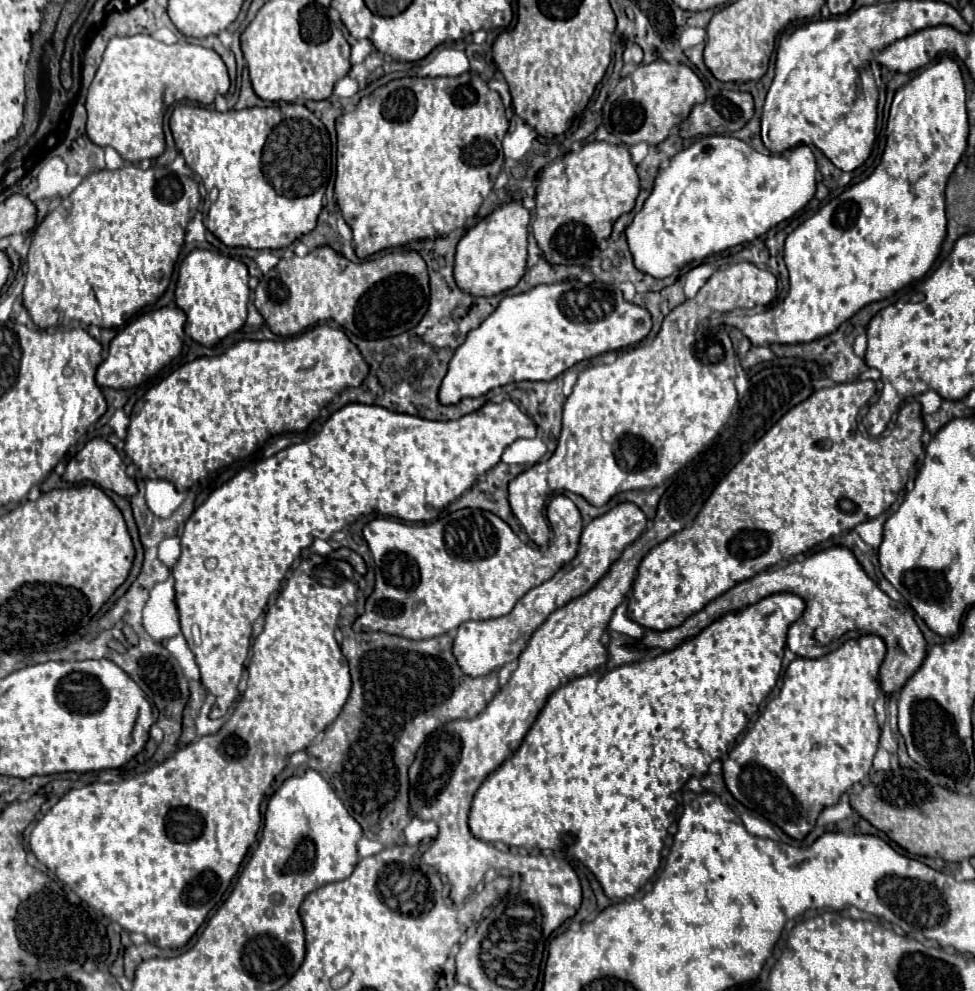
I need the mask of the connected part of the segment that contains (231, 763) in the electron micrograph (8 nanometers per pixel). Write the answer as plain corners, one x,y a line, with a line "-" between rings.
309,554
307,558
303,558
297,568
293,570
287,586
281,590
281,594
275,598
275,602
269,606
267,614
265,614
265,624
263,624
263,632
255,638
253,642
253,656
251,662
247,666
247,688
241,696
241,700
237,702
233,714
229,716
229,720
221,726
219,732
211,734
211,736
203,736
191,744
187,744
185,748
177,750
171,758
167,758
163,764
155,766
149,772
143,772
135,778
129,780
121,780
121,782
93,782
87,784
83,788
77,790
69,790
33,828
31,836
29,836
29,848
35,854
35,858
47,866
49,870
53,870
61,882
65,882
67,886
73,888
73,892
87,902
93,910
103,912
105,918
109,918
111,922
117,922
123,926
123,930
127,932
139,932
145,934
147,940
159,948
183,948
189,938
197,932
197,928
205,922
207,914
223,902
223,894
227,890
227,886
231,884
231,878
237,874
239,864
243,862
249,846
255,842
259,824
261,824
261,800
265,790
271,786
271,782
275,780
275,776
287,766
287,758
299,750
305,750
313,738
325,730
329,724
335,722
335,718
339,716
345,700
349,696
351,690
351,676
349,676
349,664
335,640
335,626
339,620
339,612
347,606
355,602
355,592
357,592
357,584
353,580
353,568
351,564
347,564
345,560
333,560
333,558
323,558
319,554

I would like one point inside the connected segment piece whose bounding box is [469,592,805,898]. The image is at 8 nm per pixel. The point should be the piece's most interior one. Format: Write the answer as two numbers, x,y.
594,776

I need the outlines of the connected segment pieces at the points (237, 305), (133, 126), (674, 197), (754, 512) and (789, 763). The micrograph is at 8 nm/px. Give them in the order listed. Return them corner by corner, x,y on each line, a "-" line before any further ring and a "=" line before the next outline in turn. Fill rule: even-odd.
193,250
179,266
175,302
187,314
185,334
195,342
211,348
247,320
249,272
239,260
221,256
211,250
=
135,34
135,36
115,36
109,40
107,50
103,54
103,60
97,68
97,74
91,82
89,94
87,94
87,136
97,146
113,146
127,162
139,162
139,160
153,160
163,154
165,150
165,134
163,134
163,116
167,108
179,100
195,100
201,104
211,104
219,94
227,94
231,82
227,74
227,66
223,58
209,48
195,46
189,42
177,42
177,44
163,44
147,34
=
703,136
675,154
669,164
659,170
651,196
625,230
633,262
641,272
653,278
667,278
695,260
705,260
707,256
719,254
731,246
751,242
779,222
791,218
815,196
815,184
817,164
811,148
805,144
783,154
765,156
733,136
=
873,380
845,382
815,390
807,400
793,406
715,486
693,524
649,550
633,582
633,598
629,598
627,606
629,618
649,630
675,628
735,584
845,530
853,530
853,526
863,520
887,512
899,500
899,496
893,494
905,488
909,470
923,452
921,434
925,426
921,404
913,400
899,409
897,422
887,436
865,436
857,430
857,414
873,394
=
867,634
867,636
861,636
861,638
857,638
857,640
847,640
847,642
845,642
843,646
839,646
835,652
829,652
829,654
825,654
825,656
821,656
821,658
815,658
815,660
795,658
795,660
787,666
785,676
783,676
783,686
781,686
781,690
779,690
779,696
773,698
773,700
767,704
765,712
757,718
757,722
753,724
753,728
751,728
751,730
745,734
745,738
729,752
729,758
735,760
737,766
735,766
735,770
731,772
731,776
725,774
725,784
727,784
729,792
731,792
751,814
769,820
771,824
779,826
779,828
781,828
785,834
789,834
791,838
801,840
801,838
805,838
805,834
815,826
815,820
817,820
817,816
819,816
819,812
821,812
823,808
833,806
833,804
841,798
843,792
847,792
853,784
861,782
861,780
869,774
869,770
871,770
871,766
873,766
873,759
877,752
877,744
879,744
881,733
879,724
877,724
877,714
875,714
873,704
875,704
875,700
877,700
877,696
879,696
879,666
881,666
883,658
885,658
885,652
887,652
885,642
883,642
879,636
875,636
875,634

